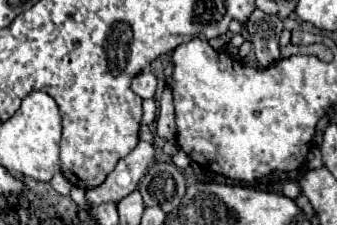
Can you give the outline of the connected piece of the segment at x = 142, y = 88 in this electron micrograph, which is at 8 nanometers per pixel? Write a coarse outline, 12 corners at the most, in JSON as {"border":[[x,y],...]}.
{"border":[[144,69],[132,79],[132,91],[142,99],[156,93],[156,77]]}

